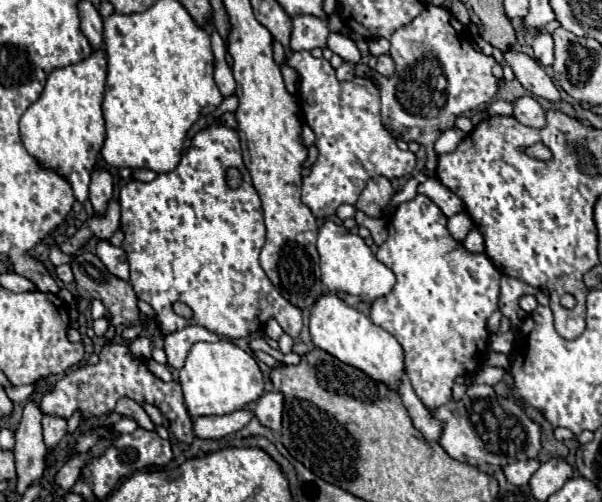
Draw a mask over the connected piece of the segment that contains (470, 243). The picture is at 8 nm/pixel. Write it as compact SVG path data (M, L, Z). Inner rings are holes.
M476 228L470 230L470 234L466 236L466 240L464 240L462 244L464 244L464 248L466 248L468 252L472 252L472 254L484 252L484 238L480 236L480 232L476 232Z

